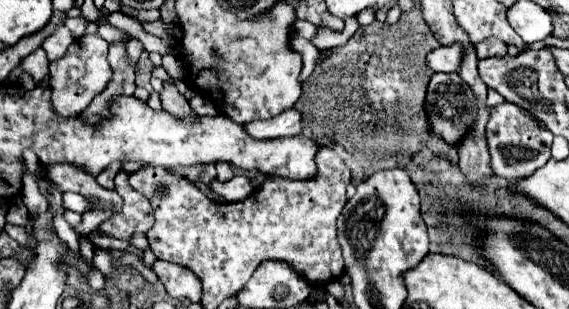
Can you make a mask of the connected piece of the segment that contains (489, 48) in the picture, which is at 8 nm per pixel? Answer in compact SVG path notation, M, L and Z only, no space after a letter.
M483 40L479 44L475 44L477 56L479 58L491 58L491 56L505 56L507 54L507 44L499 42L499 40Z

